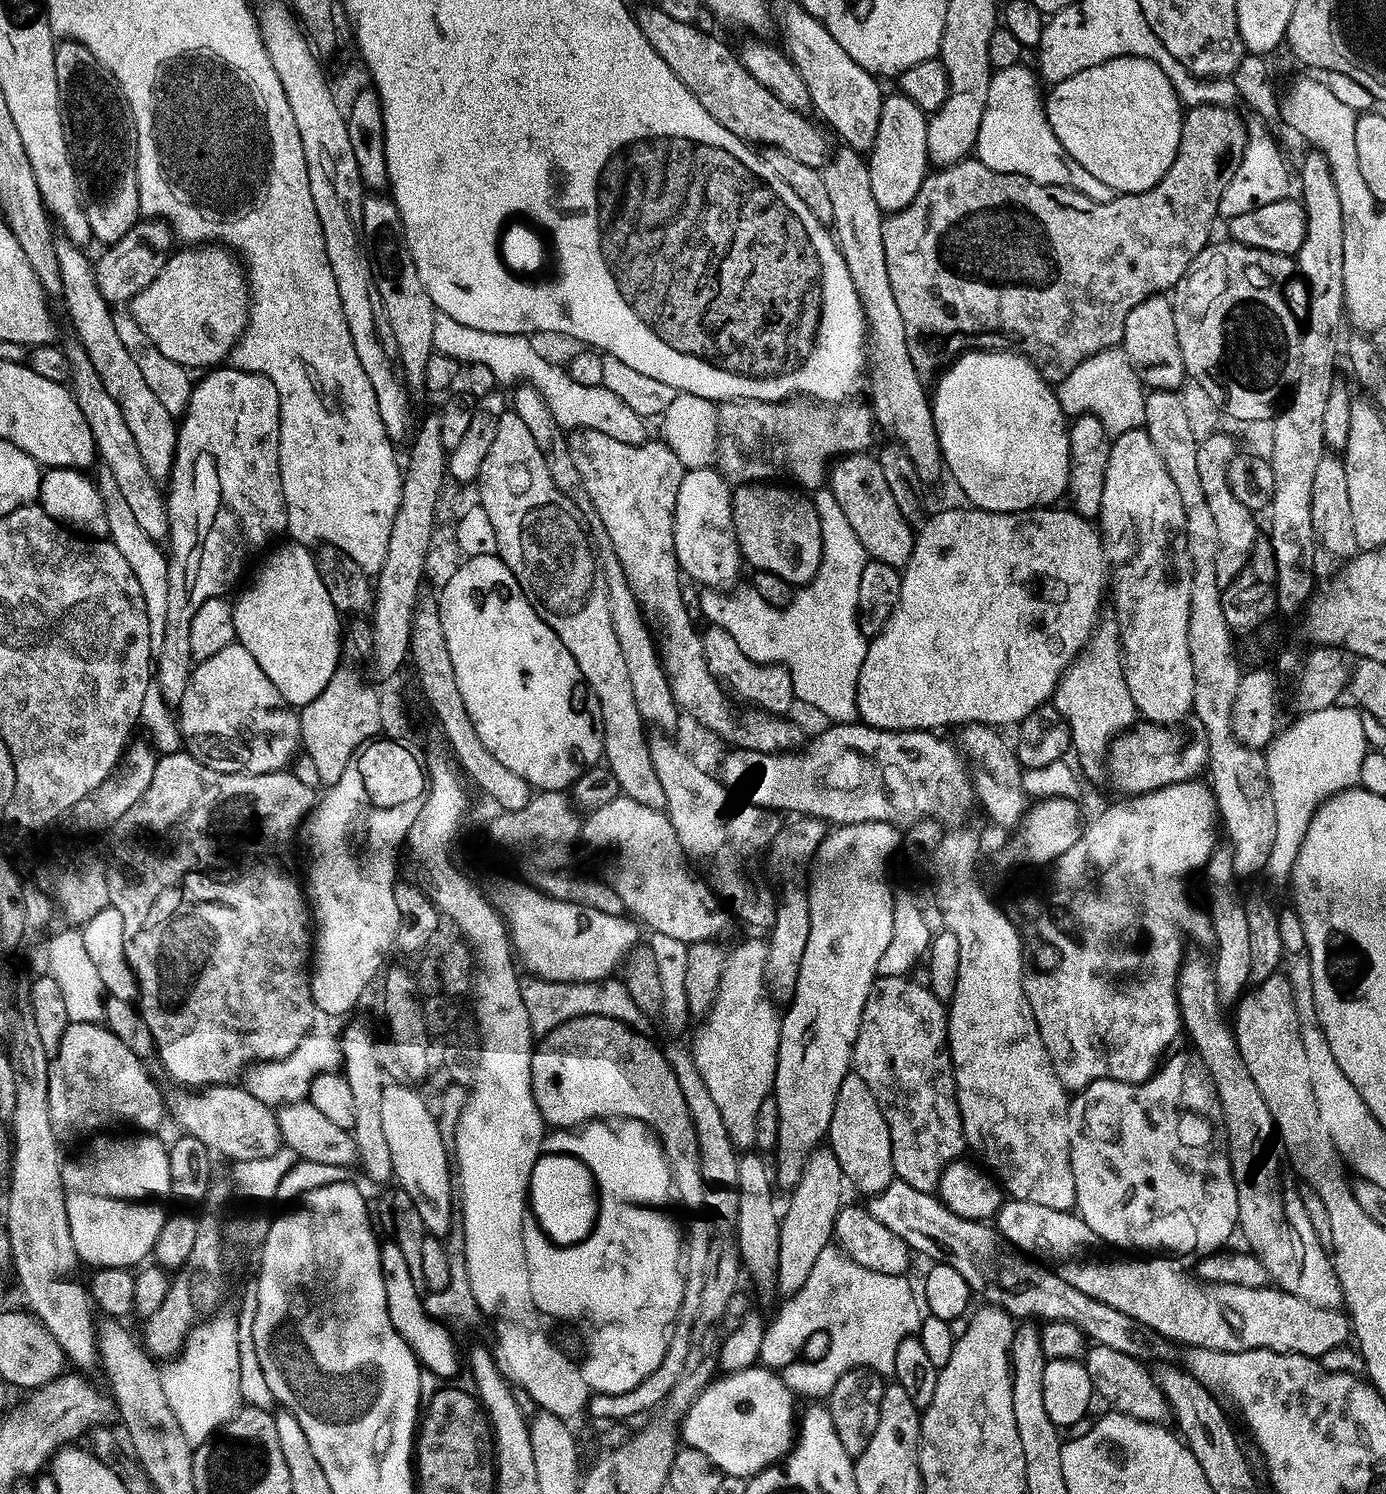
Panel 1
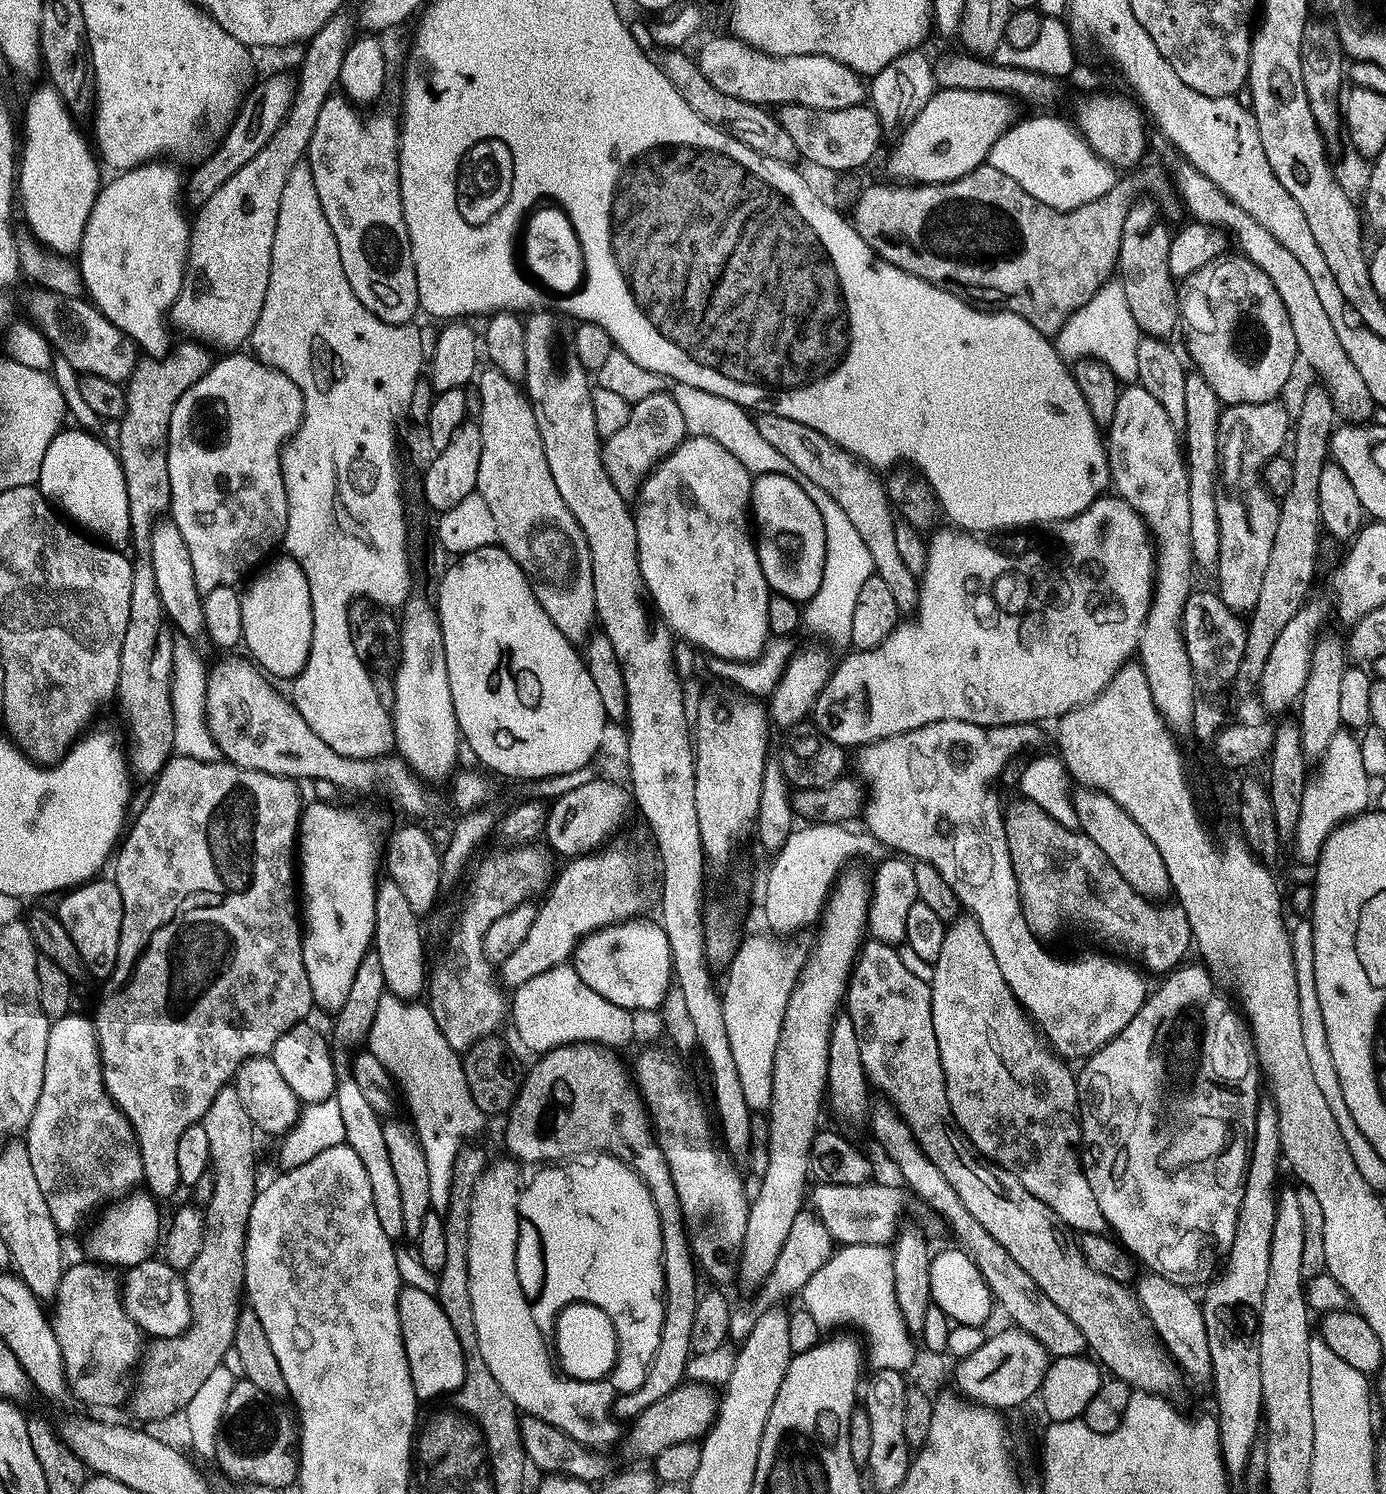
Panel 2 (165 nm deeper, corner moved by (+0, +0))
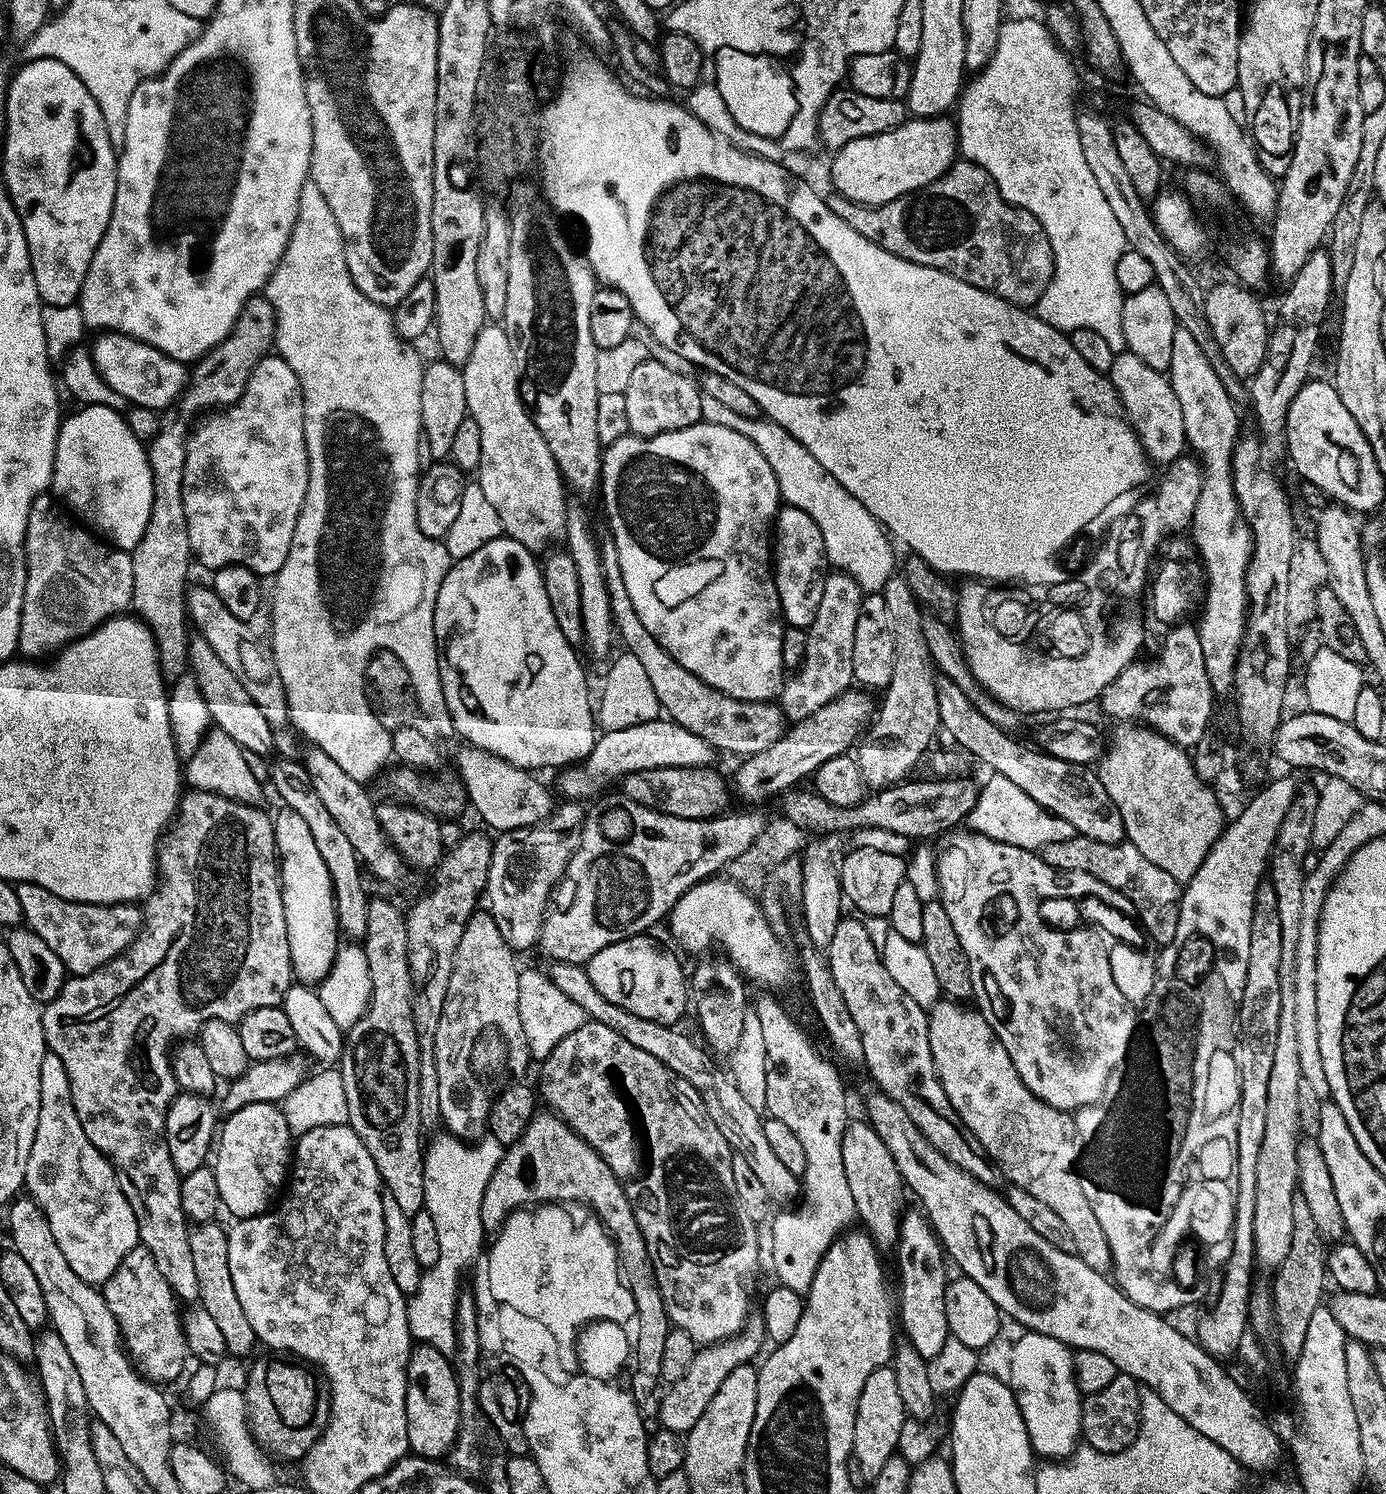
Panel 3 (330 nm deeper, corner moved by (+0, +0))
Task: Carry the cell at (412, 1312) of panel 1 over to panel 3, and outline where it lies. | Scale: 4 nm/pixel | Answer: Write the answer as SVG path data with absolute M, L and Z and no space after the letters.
M417 1343L408 1357L406 1434L409 1449L417 1456L439 1461L451 1453L461 1423L460 1383L456 1380L453 1361L429 1344Z

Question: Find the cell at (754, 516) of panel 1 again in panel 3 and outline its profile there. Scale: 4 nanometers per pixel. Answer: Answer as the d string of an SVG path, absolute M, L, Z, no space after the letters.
M781 507L774 521L774 575L780 615L787 627L807 630L812 625L814 614L818 614L818 604L822 602L824 577L829 568L826 546L822 530L818 530L818 522L814 522L814 518L806 514L806 510Z

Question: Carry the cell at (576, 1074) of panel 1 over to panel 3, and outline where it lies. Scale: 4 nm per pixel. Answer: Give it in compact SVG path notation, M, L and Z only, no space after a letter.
M540 1110L532 1117L530 1126L526 1126L522 1138L518 1138L518 1142L507 1145L502 1162L498 1162L490 1182L486 1182L486 1194L482 1194L482 1226L485 1233L492 1234L504 1225L509 1212L515 1212L516 1209L525 1206L569 1202L568 1200L577 1200L580 1204L589 1204L597 1212L593 1213L598 1217L600 1223L608 1229L609 1236L616 1242L620 1267L626 1277L628 1287L632 1289L632 1297L636 1303L634 1317L634 1325L636 1324L634 1364L636 1362L636 1369L632 1372L630 1391L637 1401L644 1402L644 1399L660 1384L660 1375L664 1372L664 1351L668 1348L668 1338L670 1342L668 1311L664 1305L660 1287L656 1285L656 1269L652 1267L652 1257L649 1252L650 1245L646 1243L644 1236L640 1233L640 1227L632 1209L632 1201L624 1193L624 1185L610 1170L610 1166L604 1161L603 1156L595 1148L590 1147L580 1134L567 1124L562 1116L555 1115L548 1110Z

